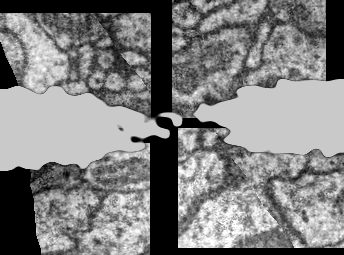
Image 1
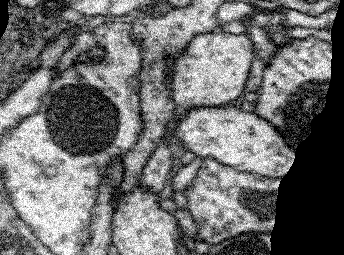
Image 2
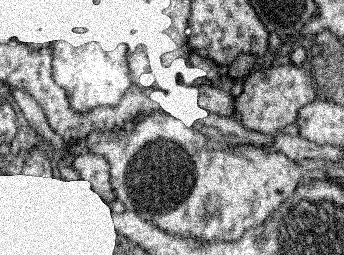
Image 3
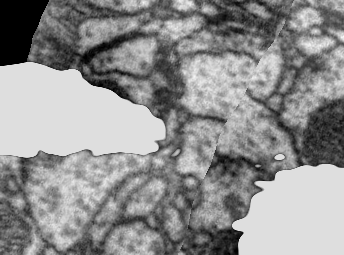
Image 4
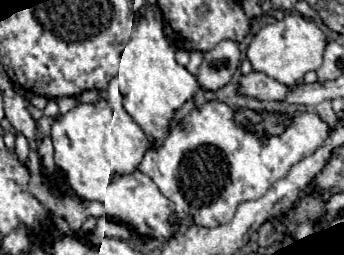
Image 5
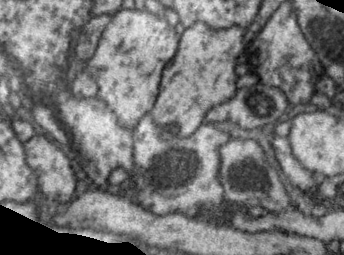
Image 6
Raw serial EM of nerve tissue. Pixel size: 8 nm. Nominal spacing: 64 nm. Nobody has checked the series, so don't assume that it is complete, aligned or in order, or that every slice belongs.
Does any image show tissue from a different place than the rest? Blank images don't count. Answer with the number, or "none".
1

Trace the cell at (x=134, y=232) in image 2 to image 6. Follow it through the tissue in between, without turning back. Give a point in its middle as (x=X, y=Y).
(x=328, y=146)

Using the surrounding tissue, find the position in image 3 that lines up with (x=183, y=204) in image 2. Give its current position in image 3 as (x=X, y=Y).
(x=229, y=65)

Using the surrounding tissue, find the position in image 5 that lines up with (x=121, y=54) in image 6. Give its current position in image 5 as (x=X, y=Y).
(x=84, y=163)

